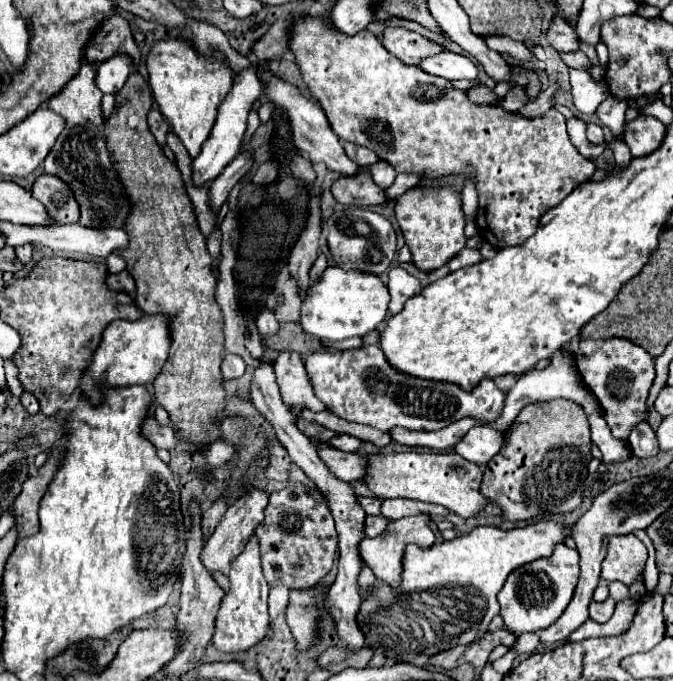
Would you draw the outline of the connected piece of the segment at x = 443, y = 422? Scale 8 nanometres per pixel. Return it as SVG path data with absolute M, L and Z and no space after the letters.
M380 346L312 352L306 356L304 364L316 396L330 412L348 422L366 424L382 432L390 432L394 426L408 430L440 430L460 420L460 412L465 412L465 418L476 418L492 424L496 418L500 418L500 410L504 410L506 394L498 390L492 380L484 380L480 386L476 386L476 390L468 392L452 386L450 382L408 378L408 374L400 374L388 366Z

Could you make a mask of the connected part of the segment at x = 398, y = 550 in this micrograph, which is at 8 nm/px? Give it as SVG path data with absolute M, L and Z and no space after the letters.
M418 514L418 516L410 516L410 518L400 518L400 520L392 520L388 524L388 528L376 536L376 538L364 538L360 542L360 556L362 560L370 566L370 570L374 572L374 576L382 582L388 582L390 586L398 586L400 584L400 560L402 560L402 552L406 544L418 544L418 546L432 546L436 542L436 534L430 528L430 514Z

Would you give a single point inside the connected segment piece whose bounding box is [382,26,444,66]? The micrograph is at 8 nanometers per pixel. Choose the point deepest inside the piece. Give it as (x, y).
(409, 47)

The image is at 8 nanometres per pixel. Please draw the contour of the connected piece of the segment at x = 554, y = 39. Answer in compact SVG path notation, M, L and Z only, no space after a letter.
M562 16L552 18L552 22L546 30L546 40L558 52L576 52L578 50L576 30L572 30L572 24L568 24Z

